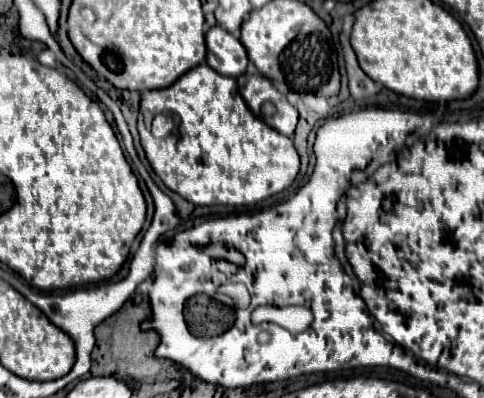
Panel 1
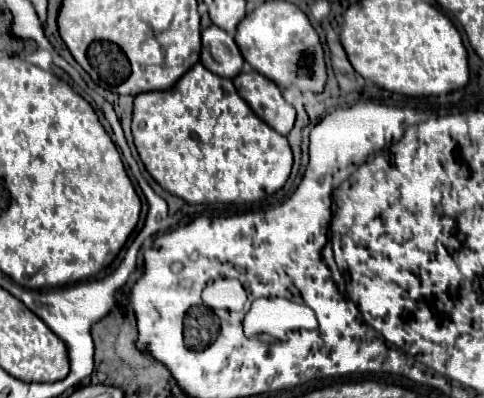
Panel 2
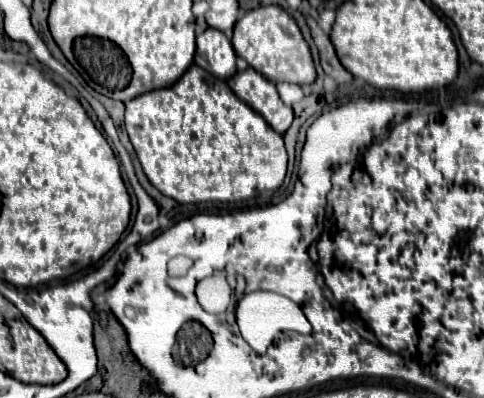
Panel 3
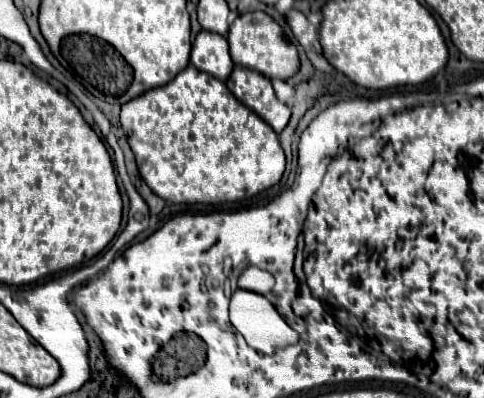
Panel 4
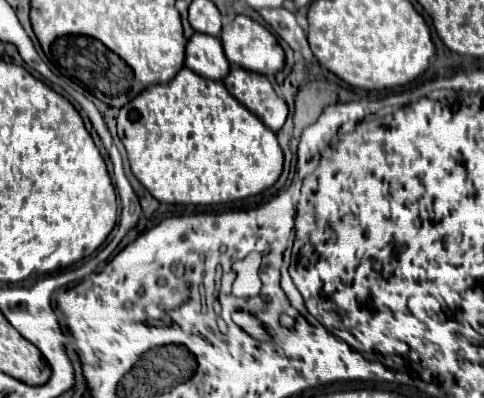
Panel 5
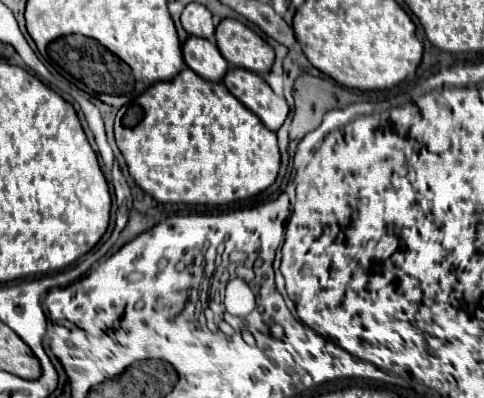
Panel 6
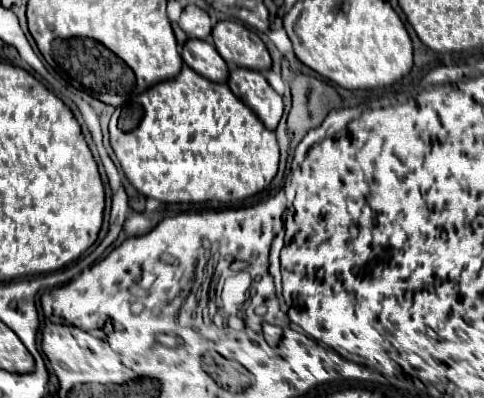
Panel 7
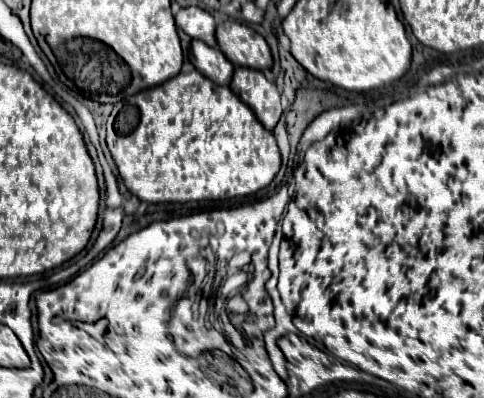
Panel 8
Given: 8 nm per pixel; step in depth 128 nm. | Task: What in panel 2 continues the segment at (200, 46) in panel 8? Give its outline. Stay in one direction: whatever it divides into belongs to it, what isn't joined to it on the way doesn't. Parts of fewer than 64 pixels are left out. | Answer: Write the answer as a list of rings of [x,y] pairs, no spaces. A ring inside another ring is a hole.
[[[210,26],[202,32],[200,64],[222,78],[234,78],[240,74],[244,58],[232,36],[216,26]]]

